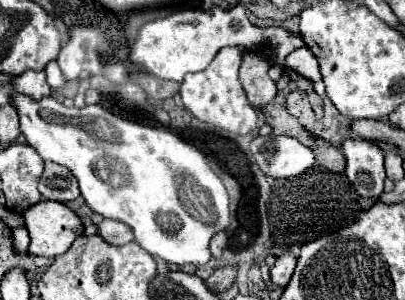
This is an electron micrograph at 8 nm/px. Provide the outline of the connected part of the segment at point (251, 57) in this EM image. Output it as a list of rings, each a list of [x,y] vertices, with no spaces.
[[[243,51],[239,79],[253,107],[263,107],[277,95],[277,83],[267,75],[271,69],[269,57],[263,51]]]

